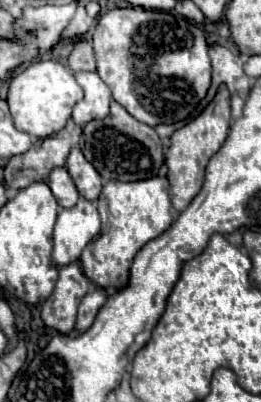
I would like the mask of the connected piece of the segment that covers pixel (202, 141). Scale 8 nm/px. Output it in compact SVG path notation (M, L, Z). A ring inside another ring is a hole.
M225 84L219 86L215 98L209 102L209 106L193 118L189 124L183 128L175 130L171 136L171 146L165 154L165 164L167 164L167 178L171 182L171 204L175 210L185 210L187 204L195 198L195 194L201 190L203 178L205 178L205 166L209 158L221 148L229 134L231 126L231 108L229 108L229 90Z

